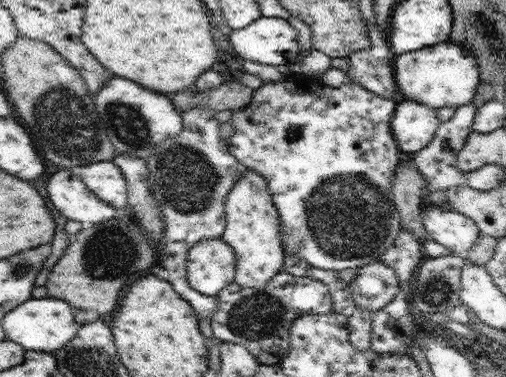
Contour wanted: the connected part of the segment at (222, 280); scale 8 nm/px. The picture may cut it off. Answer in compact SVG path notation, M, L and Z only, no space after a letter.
M221 238L200 240L187 254L186 277L191 288L207 296L217 297L219 292L235 280L236 257L233 248Z

